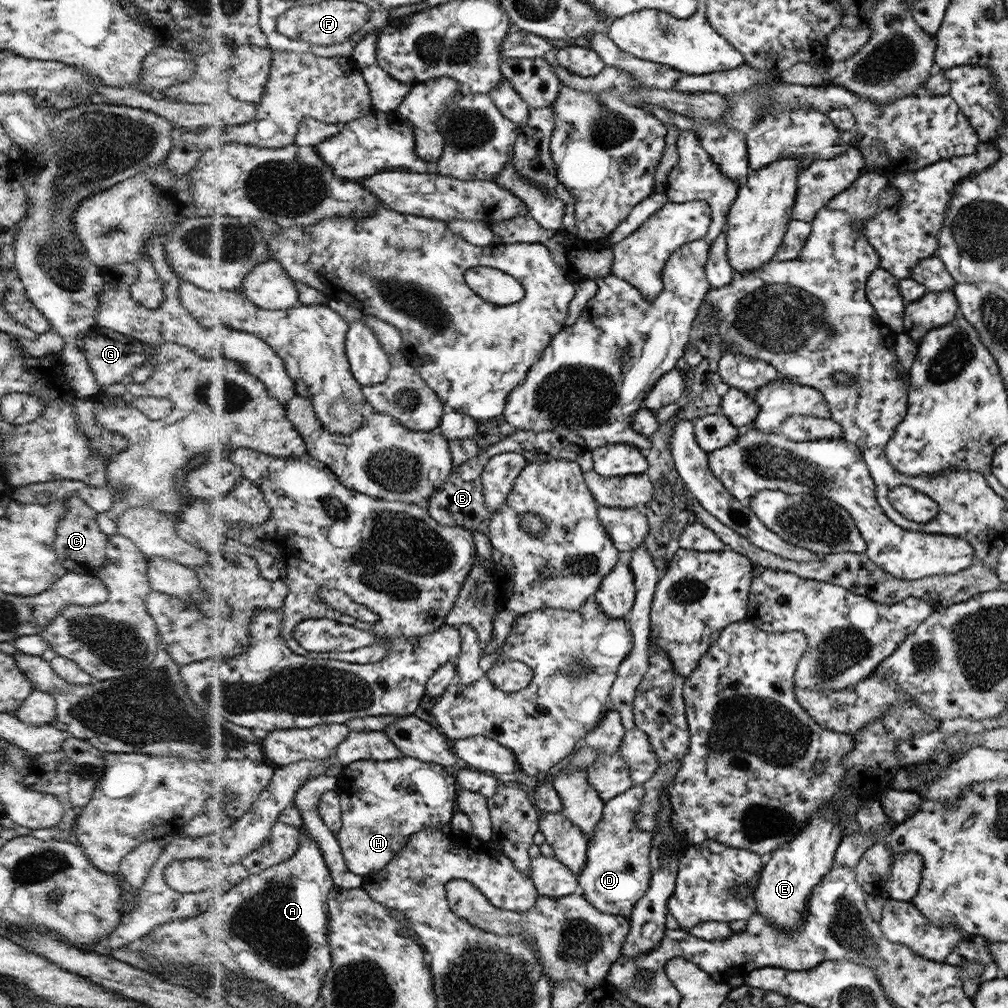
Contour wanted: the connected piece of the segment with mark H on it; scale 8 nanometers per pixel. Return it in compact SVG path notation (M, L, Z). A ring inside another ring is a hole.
M410 756L392 761L363 760L346 765L338 778L336 790L343 805L343 827L338 834L339 840L350 870L362 878L390 865L403 853L414 834L428 828L452 826L458 811L459 794L456 794L456 786L459 781L453 770L441 764ZM430 770L448 782L448 808L428 808L428 800L422 798L418 784L424 782L424 776L428 778Z

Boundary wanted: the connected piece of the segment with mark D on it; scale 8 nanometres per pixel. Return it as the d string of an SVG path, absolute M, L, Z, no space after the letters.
M632 786L622 795L606 802L603 819L595 832L588 835L587 865L578 874L580 891L605 914L630 917L634 905L648 890L654 873L653 838L650 828L638 830L633 817L642 806L646 788Z

